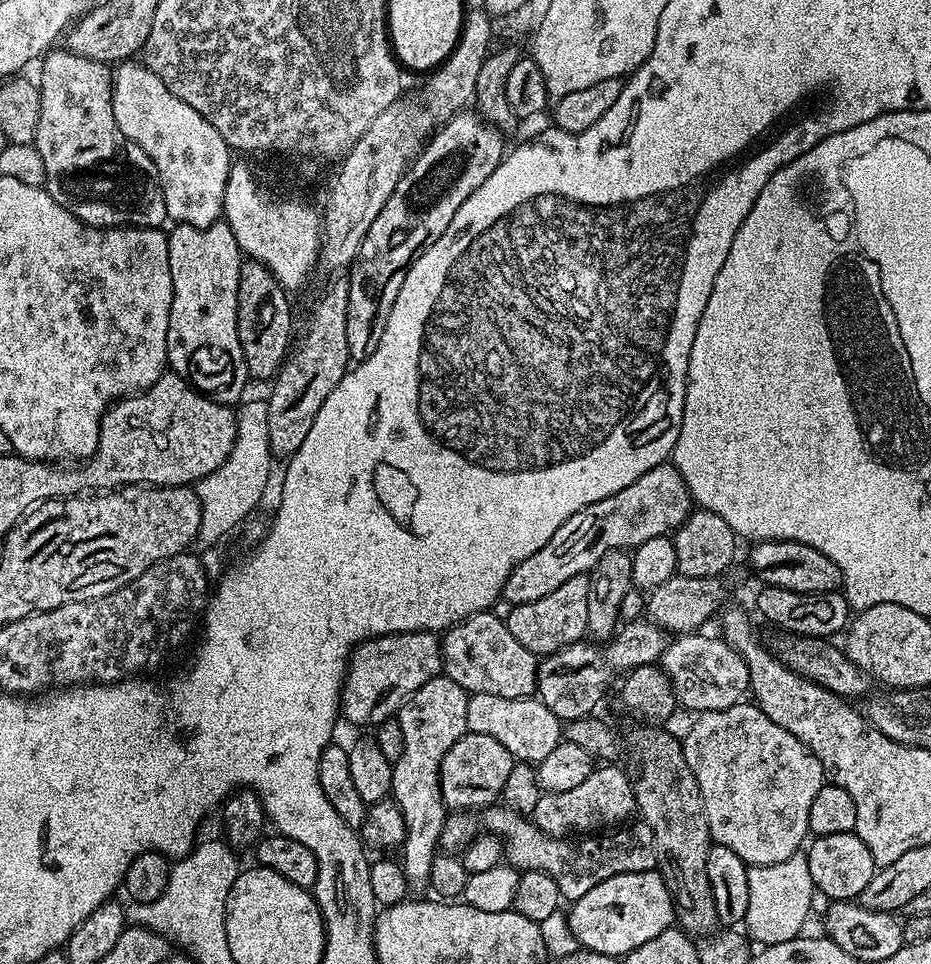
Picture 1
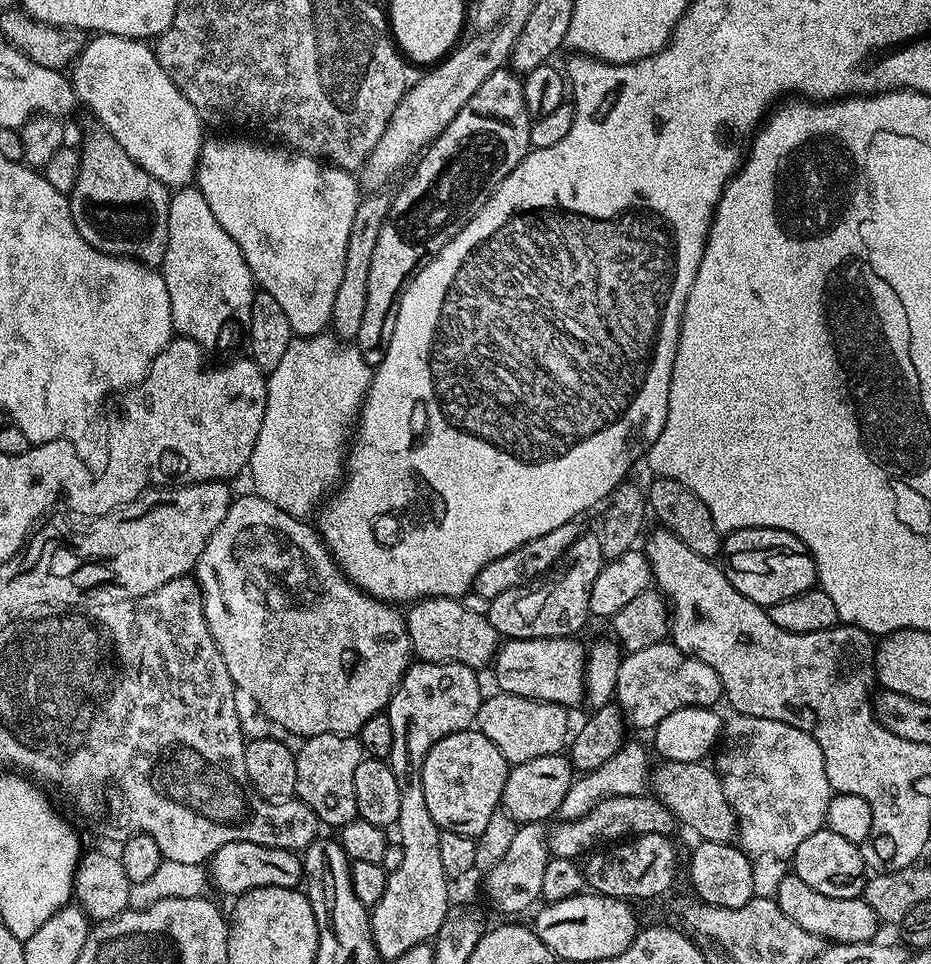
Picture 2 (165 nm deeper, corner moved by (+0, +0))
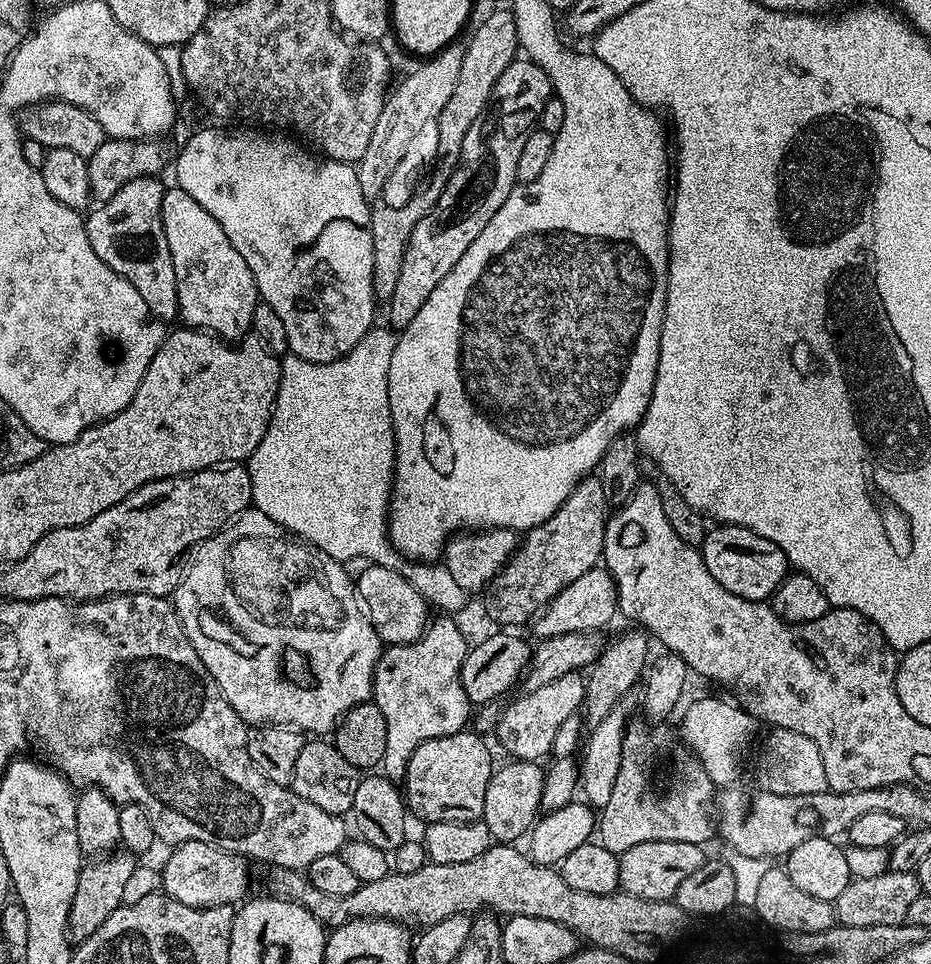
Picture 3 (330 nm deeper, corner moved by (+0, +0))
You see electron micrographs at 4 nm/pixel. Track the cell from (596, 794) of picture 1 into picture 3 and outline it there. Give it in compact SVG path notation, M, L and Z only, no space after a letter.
M629 723L624 730L614 806L603 809L599 817L598 843L617 854L642 842L707 845L707 840L718 832L712 791L710 774L706 774L702 762L689 748L681 747L681 752L672 744L663 748L659 738L646 725Z

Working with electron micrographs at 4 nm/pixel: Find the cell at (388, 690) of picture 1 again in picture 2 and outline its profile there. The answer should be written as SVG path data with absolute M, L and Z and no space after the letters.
M237 495L233 499L230 510L226 510L226 518L222 518L222 526L210 534L210 542L206 542L206 550L198 558L194 569L194 579L200 586L204 599L206 622L210 626L210 634L226 662L226 670L230 670L232 683L241 693L244 692L260 707L260 712L268 720L273 720L280 728L293 732L299 738L317 736L318 734L342 734L350 736L359 733L366 721L374 718L374 714L385 711L392 701L392 695L400 687L400 680L408 665L413 663L414 653L408 633L408 621L400 616L391 603L377 600L369 596L358 585L352 583L341 570L339 563L328 551L323 539L315 527L312 528L303 519L291 516L285 510L255 495Z

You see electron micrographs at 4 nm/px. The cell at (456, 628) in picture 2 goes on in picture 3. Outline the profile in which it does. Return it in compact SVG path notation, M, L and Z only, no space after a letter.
M369 563L355 577L354 583L359 595L361 605L367 615L368 621L380 635L385 645L409 644L428 629L430 623L430 605L424 600L422 594L410 584L399 568L387 568L381 564Z

